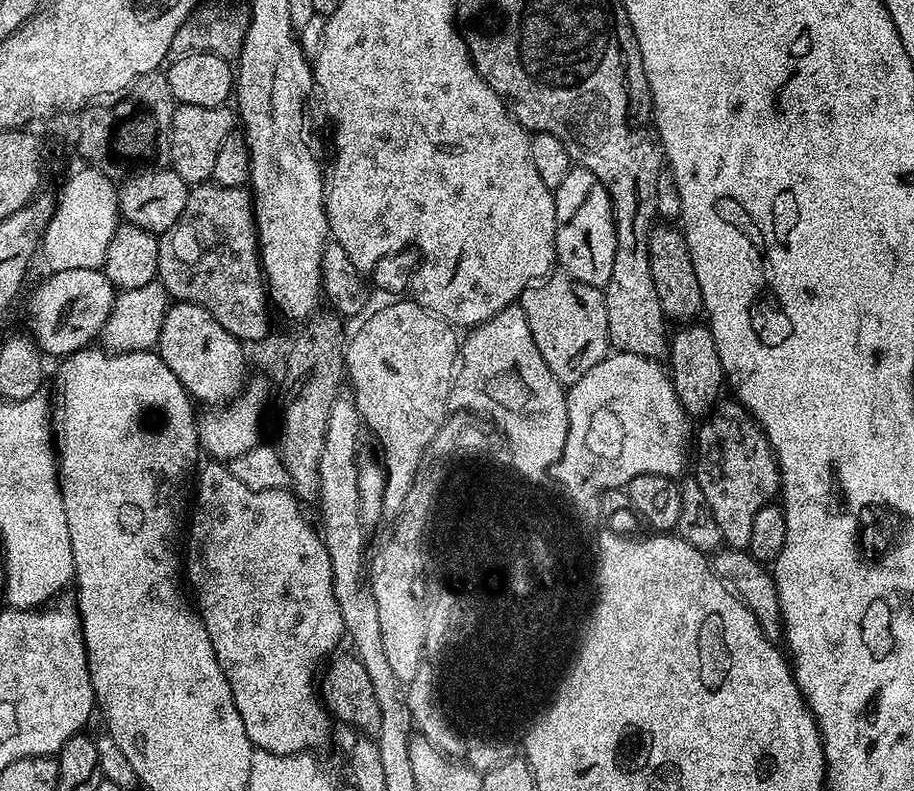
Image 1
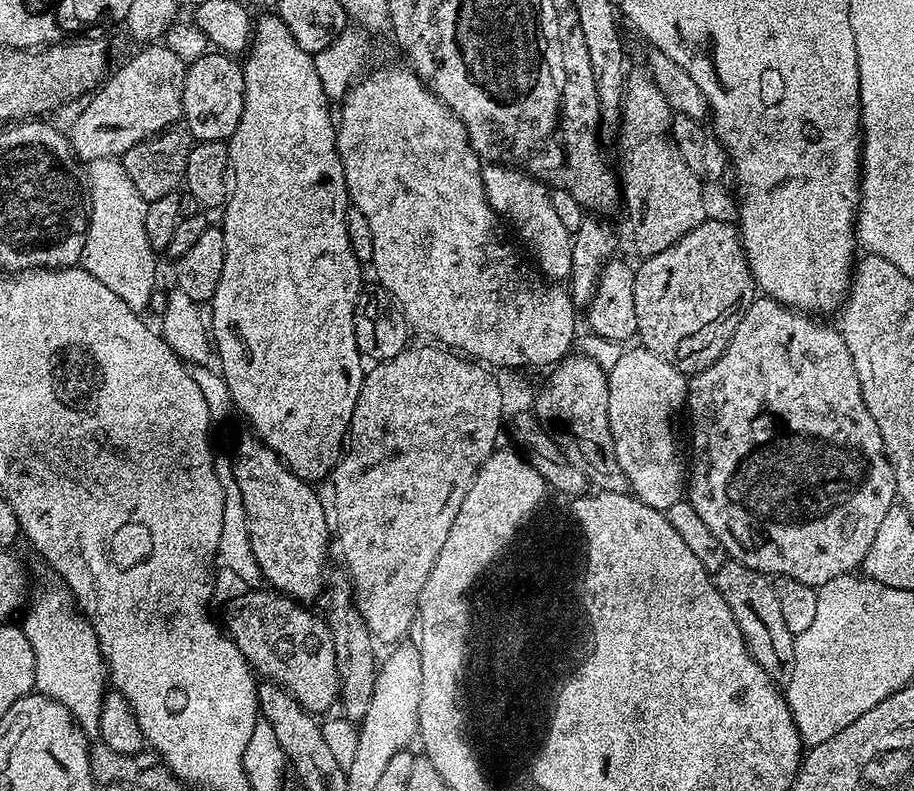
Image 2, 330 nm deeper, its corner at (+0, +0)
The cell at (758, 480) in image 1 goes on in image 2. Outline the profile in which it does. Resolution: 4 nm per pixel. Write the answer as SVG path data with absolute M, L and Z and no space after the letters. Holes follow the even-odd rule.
M761 295L748 307L746 314L742 314L742 322L738 322L738 330L734 330L734 338L730 338L726 350L709 368L695 373L687 381L686 401L686 416L688 414L692 419L692 454L690 450L686 496L692 501L694 510L698 510L702 522L706 522L714 538L722 542L725 553L742 566L763 572L769 578L789 576L815 589L830 582L830 578L855 573L863 565L866 550L870 550L878 526L882 526L882 518L886 518L886 510L898 500L894 470L884 453L882 434L878 434L878 426L874 418L870 418L870 410L866 410L862 386L858 386L858 373L854 370L854 358L850 358L850 350L846 350L846 342L839 331L820 320L823 319L787 308L769 296Z

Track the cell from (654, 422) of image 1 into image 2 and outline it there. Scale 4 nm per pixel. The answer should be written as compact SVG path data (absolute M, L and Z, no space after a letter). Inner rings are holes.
M636 346L636 349L630 350L619 356L618 360L613 364L612 368L608 370L608 389L610 390L610 403L607 406L608 413L610 414L610 426L611 434L614 438L615 452L618 454L619 466L622 467L623 473L626 474L628 480L629 489L631 493L636 497L637 500L643 502L644 505L650 506L652 509L658 509L664 511L674 504L674 502L680 500L683 497L687 477L688 477L688 466L686 463L686 454L684 454L680 448L680 442L676 439L676 418L680 412L683 411L687 401L687 377L685 373L677 370L676 367L670 366L662 358L658 358L657 355L643 346Z

